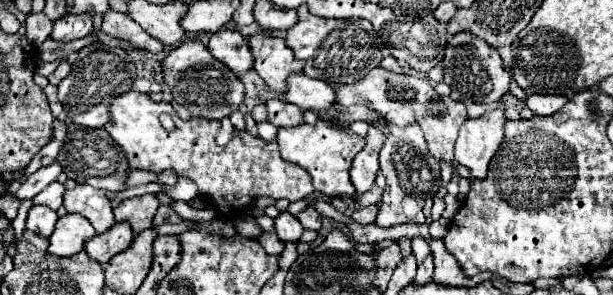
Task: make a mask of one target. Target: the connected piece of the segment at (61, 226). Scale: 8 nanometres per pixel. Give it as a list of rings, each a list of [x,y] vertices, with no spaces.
[[[67,213],[59,217],[55,223],[55,231],[49,237],[51,239],[49,253],[57,257],[71,257],[79,253],[83,249],[83,243],[93,235],[95,235],[95,229],[85,217],[77,213],[71,213],[71,215]]]

